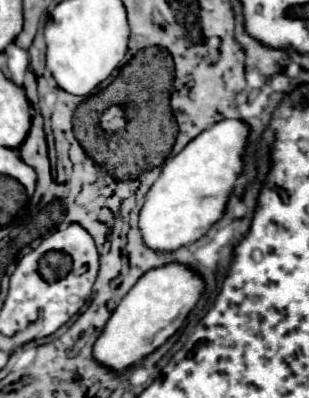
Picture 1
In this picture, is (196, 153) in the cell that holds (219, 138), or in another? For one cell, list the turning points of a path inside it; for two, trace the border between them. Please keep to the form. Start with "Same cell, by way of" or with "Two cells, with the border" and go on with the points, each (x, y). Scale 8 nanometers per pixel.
Same cell, by way of (208, 148)

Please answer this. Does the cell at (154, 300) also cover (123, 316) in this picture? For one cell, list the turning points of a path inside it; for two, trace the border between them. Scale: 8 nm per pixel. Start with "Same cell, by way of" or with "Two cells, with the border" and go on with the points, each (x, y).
Same cell, by way of (136, 307)

